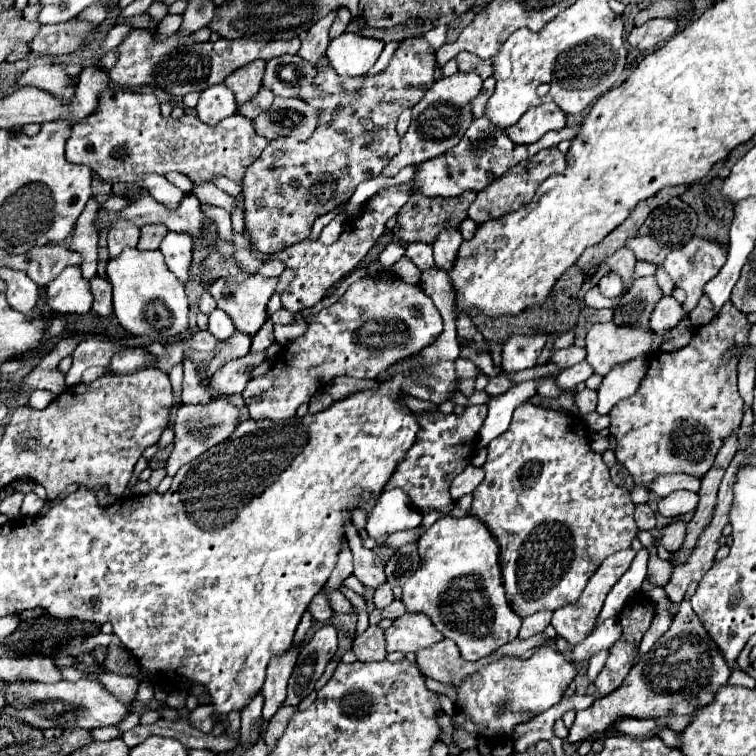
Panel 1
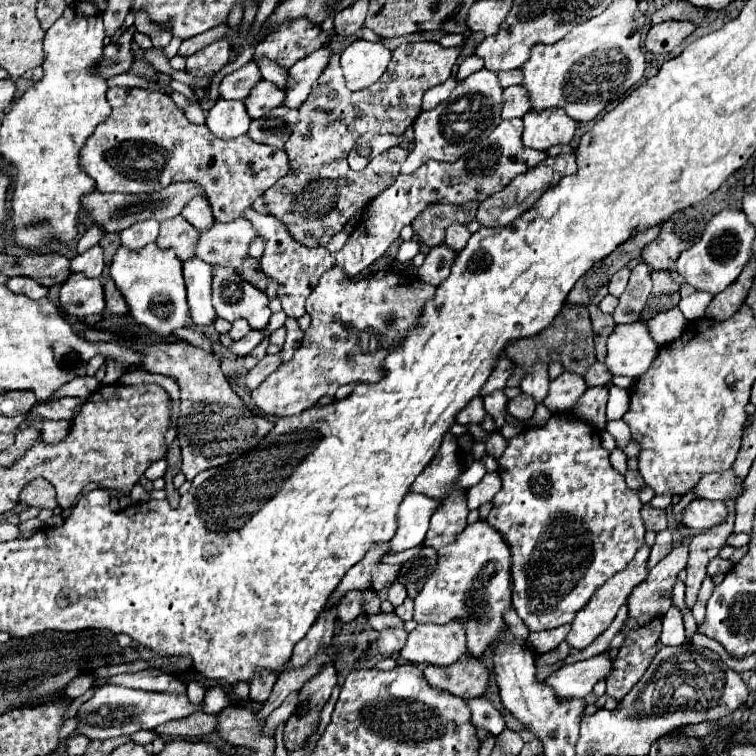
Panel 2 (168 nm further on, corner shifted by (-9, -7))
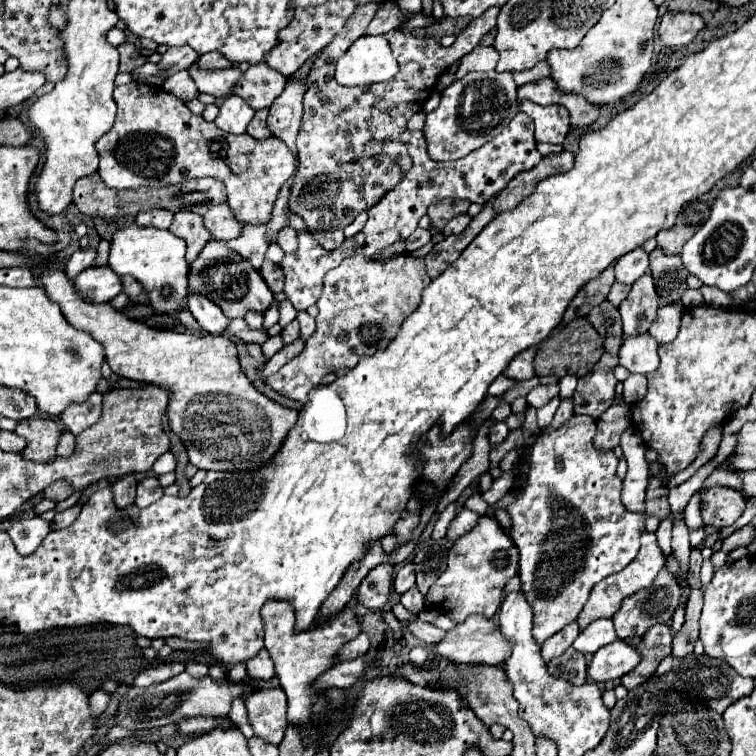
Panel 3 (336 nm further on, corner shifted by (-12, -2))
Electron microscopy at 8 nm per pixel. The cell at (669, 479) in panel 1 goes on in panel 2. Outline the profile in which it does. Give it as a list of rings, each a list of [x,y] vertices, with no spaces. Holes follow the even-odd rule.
[[[733,471],[709,473],[697,481],[693,487],[693,495],[701,499],[735,499],[741,493],[743,483],[735,479]]]

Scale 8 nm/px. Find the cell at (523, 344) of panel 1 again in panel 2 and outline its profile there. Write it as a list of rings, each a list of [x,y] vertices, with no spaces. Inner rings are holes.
[[[533,363],[531,371],[525,373],[519,387],[523,393],[533,395],[533,399],[537,399],[537,403],[541,403],[543,397],[547,395],[547,389],[549,389],[549,375],[547,375],[545,363]]]

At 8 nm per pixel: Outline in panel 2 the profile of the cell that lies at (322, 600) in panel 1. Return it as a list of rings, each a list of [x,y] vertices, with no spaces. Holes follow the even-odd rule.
[[[349,591],[347,595],[343,595],[343,599],[337,605],[337,619],[341,623],[349,623],[361,613],[363,613],[363,609],[361,609],[361,595],[359,595],[359,591]]]

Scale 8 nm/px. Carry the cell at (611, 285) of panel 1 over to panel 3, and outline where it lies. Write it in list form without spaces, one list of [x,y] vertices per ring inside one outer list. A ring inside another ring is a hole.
[[[636,248],[630,254],[618,258],[614,268],[616,268],[618,282],[634,284],[642,274],[648,272],[648,254],[642,248]]]

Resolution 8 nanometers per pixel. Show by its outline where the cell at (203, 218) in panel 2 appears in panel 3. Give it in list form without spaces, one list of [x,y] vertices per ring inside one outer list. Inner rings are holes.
[[[228,204],[212,206],[204,216],[204,224],[214,240],[232,240],[242,232],[242,224],[236,222]]]

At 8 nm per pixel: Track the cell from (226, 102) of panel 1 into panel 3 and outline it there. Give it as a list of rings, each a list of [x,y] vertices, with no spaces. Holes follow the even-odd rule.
[[[230,94],[224,100],[224,104],[220,106],[216,126],[224,132],[230,132],[230,134],[244,134],[246,126],[254,118],[254,114],[256,112],[252,110],[252,106],[248,106],[248,102],[244,102],[244,98]]]

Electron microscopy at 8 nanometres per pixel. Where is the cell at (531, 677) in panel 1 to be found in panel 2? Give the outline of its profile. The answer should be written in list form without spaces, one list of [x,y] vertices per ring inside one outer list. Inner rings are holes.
[[[601,653],[585,661],[563,665],[545,679],[545,685],[553,687],[559,701],[583,699],[593,691],[593,685],[599,679],[605,679],[609,675],[609,669],[611,669],[609,655]]]

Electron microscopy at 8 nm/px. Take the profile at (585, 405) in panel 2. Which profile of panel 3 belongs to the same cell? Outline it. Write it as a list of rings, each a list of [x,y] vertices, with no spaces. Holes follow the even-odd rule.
[[[604,352],[590,374],[578,380],[574,394],[574,414],[586,414],[598,418],[614,404],[614,388],[618,380],[614,378],[614,368],[618,366],[618,354]]]

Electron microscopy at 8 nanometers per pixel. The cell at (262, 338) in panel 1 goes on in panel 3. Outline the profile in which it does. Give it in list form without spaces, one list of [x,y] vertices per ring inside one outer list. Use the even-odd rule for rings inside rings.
[[[292,320],[292,322],[282,330],[282,338],[284,338],[284,342],[286,342],[286,344],[290,344],[290,342],[294,342],[298,336],[300,336],[298,320]]]

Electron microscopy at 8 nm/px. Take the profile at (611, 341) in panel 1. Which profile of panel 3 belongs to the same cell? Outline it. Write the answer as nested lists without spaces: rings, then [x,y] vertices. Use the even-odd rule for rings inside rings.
[[[650,334],[626,338],[620,348],[620,364],[636,374],[650,374],[660,366],[658,342]]]

